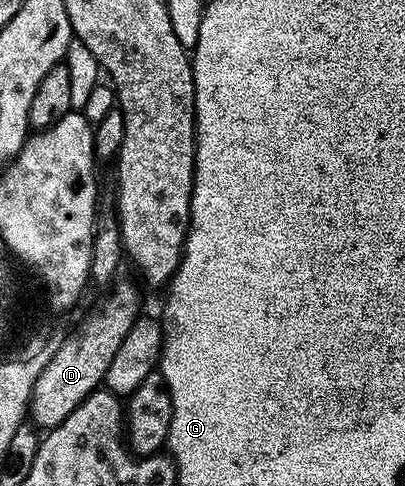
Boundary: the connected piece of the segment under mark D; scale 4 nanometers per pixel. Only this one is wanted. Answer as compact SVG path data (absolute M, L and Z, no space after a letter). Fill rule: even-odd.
M118 279L102 296L105 297L101 305L78 326L74 336L66 335L59 350L55 350L55 358L43 366L43 374L39 374L35 382L28 415L38 429L59 426L59 422L79 406L79 402L102 387L107 366L111 366L111 358L115 358L115 350L119 350L123 338L127 338L127 330L131 330L133 323L142 315L141 296L129 280Z

